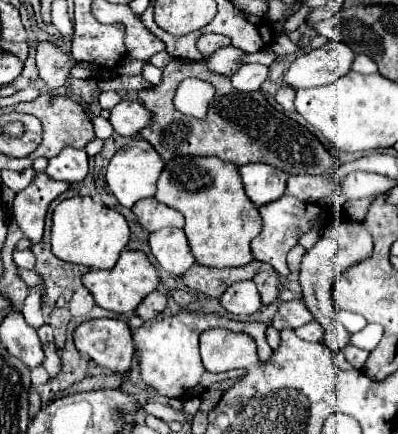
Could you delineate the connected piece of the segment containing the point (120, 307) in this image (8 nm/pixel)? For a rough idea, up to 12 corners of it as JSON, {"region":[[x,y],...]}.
{"region":[[121,251],[115,267],[91,269],[83,285],[95,303],[133,313],[157,289],[143,251]]}

